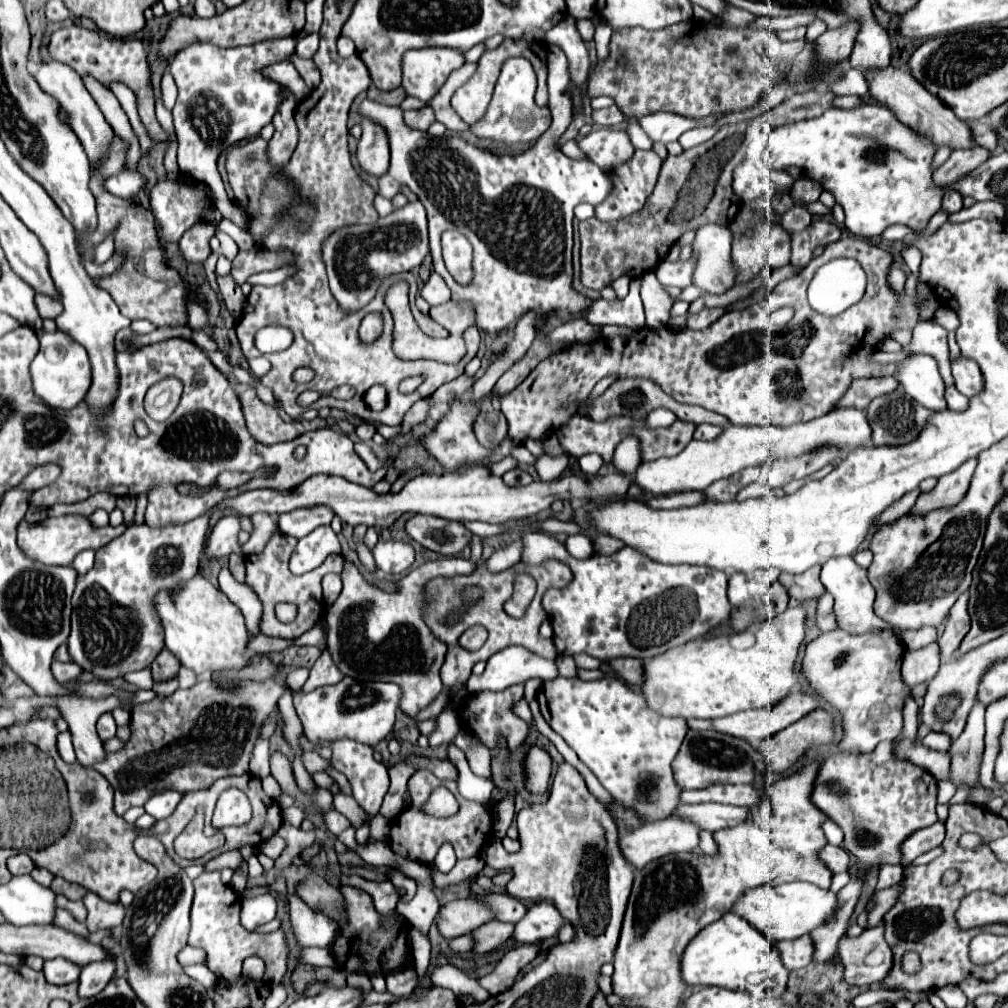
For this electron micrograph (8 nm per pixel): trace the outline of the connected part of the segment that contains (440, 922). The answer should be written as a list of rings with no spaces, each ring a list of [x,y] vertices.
[[[471,898],[465,900],[455,900],[445,906],[441,906],[435,924],[441,936],[445,938],[457,938],[461,934],[469,934],[477,926],[493,920],[491,910]]]

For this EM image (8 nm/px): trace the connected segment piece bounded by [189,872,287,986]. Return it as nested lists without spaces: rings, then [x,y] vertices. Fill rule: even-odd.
[[[203,872],[193,880],[194,898],[191,906],[191,934],[189,946],[203,948],[207,952],[207,968],[219,980],[231,980],[239,976],[241,964],[247,956],[261,956],[265,960],[263,984],[275,986],[287,974],[287,944],[285,934],[281,930],[271,934],[253,934],[245,930],[239,922],[241,904],[235,900],[235,892],[231,886],[221,882],[219,872]]]

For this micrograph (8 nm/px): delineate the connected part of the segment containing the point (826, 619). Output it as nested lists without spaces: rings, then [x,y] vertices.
[[[825,592],[819,600],[817,600],[817,616],[815,616],[817,628],[821,632],[829,632],[837,628],[837,622],[833,620],[833,596],[829,596],[829,592]]]

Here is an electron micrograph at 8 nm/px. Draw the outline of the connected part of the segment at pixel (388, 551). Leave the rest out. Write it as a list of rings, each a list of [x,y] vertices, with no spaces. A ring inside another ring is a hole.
[[[389,540],[389,542],[379,542],[373,550],[375,562],[377,566],[387,572],[387,574],[403,574],[415,560],[415,550],[411,544],[407,542],[397,542],[397,540]]]

